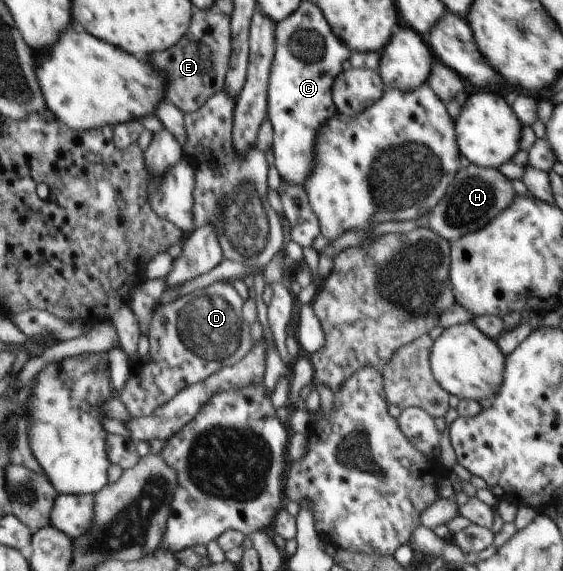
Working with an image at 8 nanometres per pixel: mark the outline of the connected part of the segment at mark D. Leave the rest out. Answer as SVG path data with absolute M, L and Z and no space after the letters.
M231 281L215 282L205 289L197 289L171 303L160 304L154 312L148 331L150 349L147 358L131 362L130 377L124 389L118 394L129 416L143 418L152 415L184 388L205 381L219 369L232 367L248 355L253 347L253 341L250 339L250 327L242 317L243 305L244 302Z

